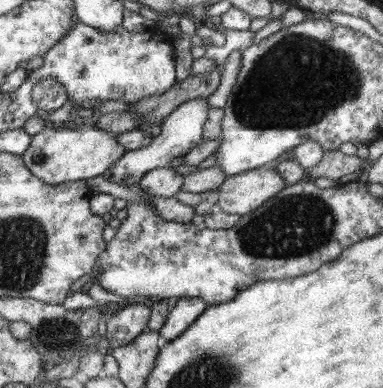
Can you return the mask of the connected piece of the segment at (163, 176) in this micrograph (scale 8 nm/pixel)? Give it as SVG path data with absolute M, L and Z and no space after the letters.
M172 166L153 168L139 180L139 187L148 195L160 198L172 198L180 192L183 176L174 171Z

